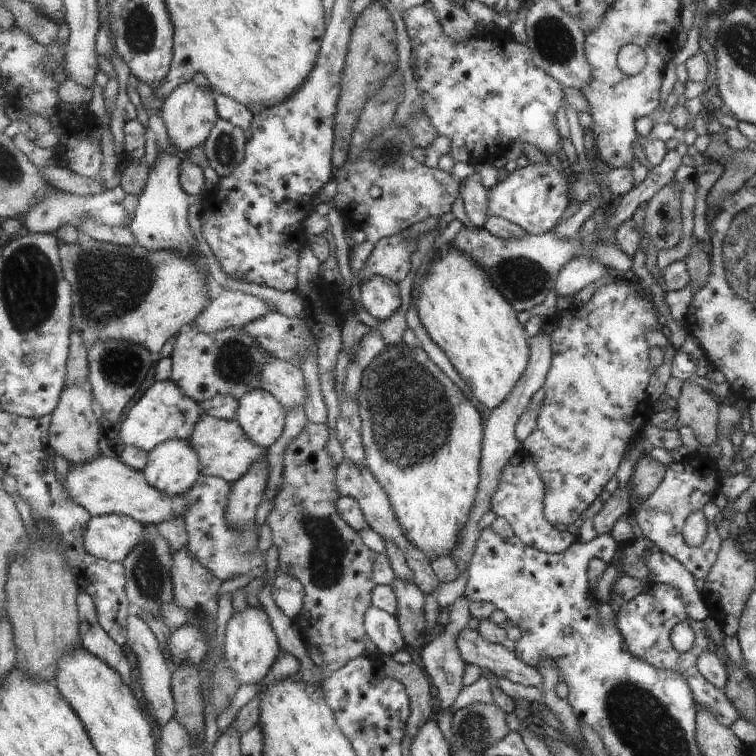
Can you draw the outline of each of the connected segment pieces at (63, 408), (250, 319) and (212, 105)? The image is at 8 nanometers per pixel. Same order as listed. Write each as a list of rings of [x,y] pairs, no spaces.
[[[88,378],[85,380],[85,384],[69,383],[61,394],[60,404],[56,406],[56,410],[51,414],[50,443],[56,454],[69,462],[70,466],[89,463],[101,455],[99,440],[101,440],[103,432],[99,427],[99,420],[93,414],[93,408],[91,408],[95,398],[89,386]]]
[[[218,290],[210,301],[210,306],[207,306],[204,314],[193,325],[207,333],[230,327],[247,327],[272,311],[275,308],[251,294]]]
[[[190,81],[181,84],[162,104],[160,116],[166,126],[169,143],[179,154],[183,155],[198,145],[203,145],[212,134],[220,118],[213,94],[211,87],[203,87]]]

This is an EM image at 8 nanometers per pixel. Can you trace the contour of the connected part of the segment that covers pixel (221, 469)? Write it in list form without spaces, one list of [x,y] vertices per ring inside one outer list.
[[[203,413],[197,422],[196,430],[188,440],[192,450],[200,459],[201,472],[209,477],[218,477],[229,483],[237,483],[244,478],[248,471],[260,461],[267,450],[253,443],[245,435],[243,428],[235,421],[220,420]]]

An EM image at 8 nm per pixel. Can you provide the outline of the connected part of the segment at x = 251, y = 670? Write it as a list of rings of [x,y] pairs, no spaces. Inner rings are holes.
[[[248,604],[247,609],[231,615],[226,628],[223,651],[228,666],[232,668],[241,685],[261,683],[273,668],[280,650],[279,639],[273,631],[271,619],[268,618],[268,612],[264,608],[260,610]]]

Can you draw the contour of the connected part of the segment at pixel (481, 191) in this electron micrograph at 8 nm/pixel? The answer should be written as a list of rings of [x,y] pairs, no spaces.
[[[473,176],[464,180],[463,186],[459,188],[464,214],[475,228],[481,229],[491,217],[490,192],[482,186],[481,182],[475,181]]]

